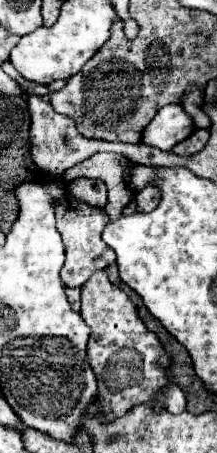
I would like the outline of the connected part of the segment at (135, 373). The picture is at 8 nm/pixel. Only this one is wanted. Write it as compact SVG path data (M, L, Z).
M96 271L82 285L80 315L92 329L88 339L88 361L98 377L98 399L106 403L106 415L116 419L118 415L124 415L134 403L150 403L162 409L162 405L154 399L154 393L170 383L166 379L170 357L162 349L158 337L148 331L138 317L130 297L110 283L104 271Z

